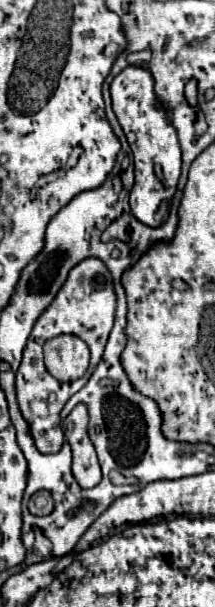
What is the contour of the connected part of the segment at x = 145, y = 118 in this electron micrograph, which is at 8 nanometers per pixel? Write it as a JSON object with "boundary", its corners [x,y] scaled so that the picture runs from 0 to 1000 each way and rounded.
{"boundary":[[[623,107],[567,114],[512,137],[512,157],[521,180],[586,219],[623,255],[633,301],[605,315],[605,348],[651,367],[679,367],[688,374],[744,374],[781,361],[791,331],[837,292],[847,262],[819,213],[772,196],[772,183],[735,176],[735,163],[716,157],[716,130],[679,114]]]}

